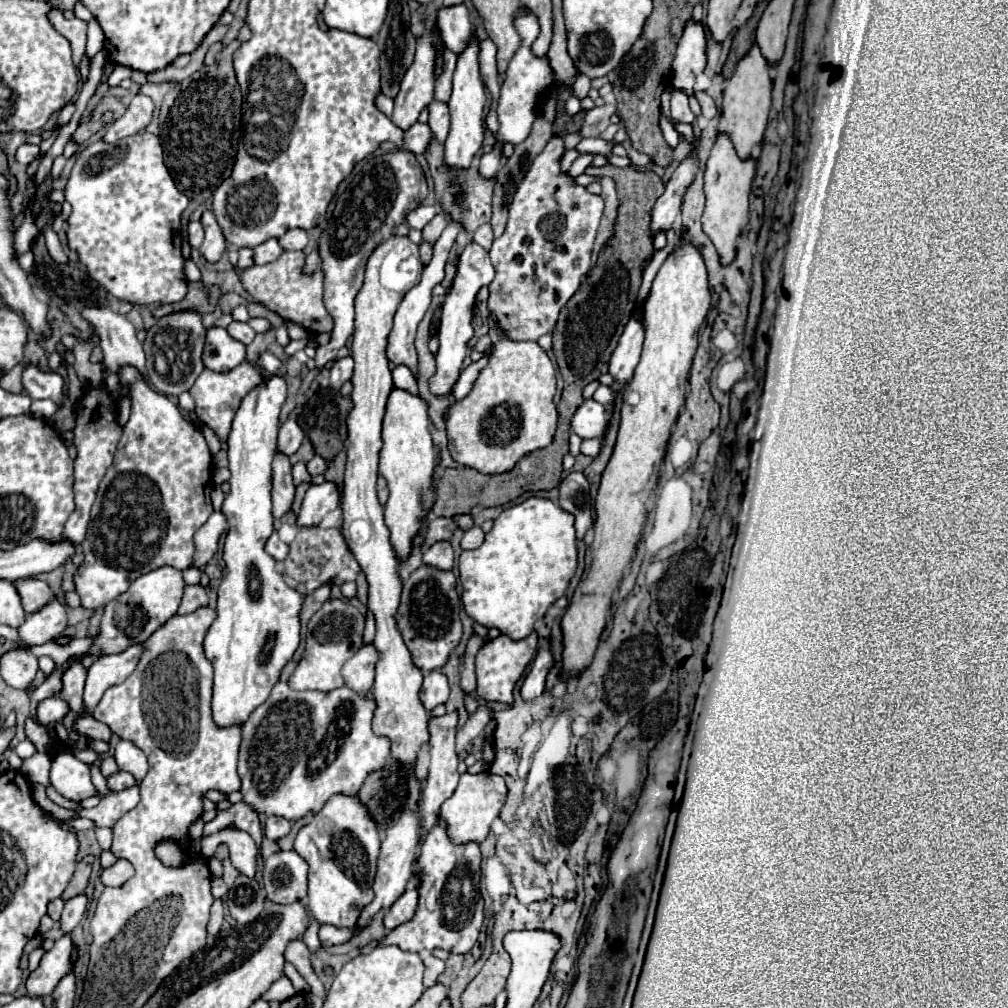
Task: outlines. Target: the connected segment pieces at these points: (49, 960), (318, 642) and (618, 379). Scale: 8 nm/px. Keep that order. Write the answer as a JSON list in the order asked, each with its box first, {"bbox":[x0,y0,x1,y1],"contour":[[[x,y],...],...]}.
[{"bbox":[26,937,72,997],"contour":[[[60,937],[50,951],[40,959],[38,969],[26,977],[26,989],[32,997],[50,995],[56,989],[56,983],[68,973],[68,955],[72,953],[72,937]]]},{"bbox":[288,599,364,691],"contour":[[[328,599],[316,615],[308,621],[308,635],[302,659],[298,661],[294,673],[288,679],[288,685],[296,691],[316,689],[316,691],[332,691],[344,685],[340,675],[340,667],[362,647],[362,631],[364,631],[364,617],[362,613],[352,607],[348,601]]]},{"bbox":[608,319,644,393],"contour":[[[630,319],[630,323],[624,329],[624,335],[620,337],[620,343],[608,363],[608,373],[614,379],[610,389],[614,393],[618,393],[632,377],[632,371],[640,359],[642,343],[644,343],[644,327],[640,327],[640,319]]]}]

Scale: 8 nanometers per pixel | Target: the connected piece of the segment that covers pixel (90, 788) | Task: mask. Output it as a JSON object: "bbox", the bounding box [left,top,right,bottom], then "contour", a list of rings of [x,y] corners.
{"bbox":[50,751,98,803],"contour":[[[66,751],[56,753],[52,757],[50,783],[62,797],[76,801],[76,803],[98,795],[96,787],[90,781],[88,765],[78,761],[72,753],[66,753]]]}

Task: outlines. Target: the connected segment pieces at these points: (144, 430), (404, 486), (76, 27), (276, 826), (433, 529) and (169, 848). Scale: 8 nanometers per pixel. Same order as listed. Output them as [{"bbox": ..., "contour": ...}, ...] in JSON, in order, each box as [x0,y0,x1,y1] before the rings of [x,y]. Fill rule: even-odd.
[{"bbox":[74,365,214,609],"contour":[[[124,365],[116,371],[116,375],[120,379],[120,387],[130,395],[132,413],[122,429],[122,439],[118,443],[114,463],[100,481],[86,539],[82,543],[84,563],[74,575],[76,593],[80,595],[80,607],[84,609],[104,607],[108,601],[124,593],[134,579],[158,567],[170,565],[178,571],[188,569],[194,557],[192,537],[196,529],[200,529],[212,515],[210,491],[214,465],[200,429],[194,423],[186,421],[180,409],[168,397],[150,389],[144,375],[136,367]]]},{"bbox":[380,389,436,559],"contour":[[[392,389],[382,423],[384,447],[380,451],[380,475],[386,479],[390,489],[390,497],[384,507],[384,521],[390,529],[390,541],[398,559],[406,559],[410,555],[414,537],[420,533],[422,523],[436,501],[436,489],[432,479],[436,467],[436,451],[428,425],[428,407],[422,397]]]},{"bbox":[50,9,88,67],"contour":[[[58,9],[50,11],[50,19],[52,19],[52,25],[56,27],[56,31],[60,31],[70,41],[70,47],[74,53],[74,63],[78,67],[80,59],[84,55],[84,49],[86,49],[86,27],[88,27],[88,23],[76,19],[76,17],[64,19],[62,11],[58,11]]]},{"bbox":[264,817,290,841],"contour":[[[268,817],[264,825],[264,835],[272,841],[278,841],[290,833],[290,821],[282,817]]]},{"bbox":[424,517,456,549],"contour":[[[432,517],[430,523],[428,523],[428,531],[426,531],[426,539],[424,539],[424,549],[432,547],[438,541],[450,541],[454,529],[456,529],[456,525],[454,525],[452,519]]]},{"bbox":[156,843,184,867],"contour":[[[160,843],[160,847],[156,847],[156,855],[160,855],[160,859],[172,867],[184,863],[184,853],[174,843]]]}]

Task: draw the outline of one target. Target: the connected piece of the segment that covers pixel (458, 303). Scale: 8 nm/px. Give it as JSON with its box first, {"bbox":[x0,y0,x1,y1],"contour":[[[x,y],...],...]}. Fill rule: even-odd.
{"bbox":[428,243,494,397],"contour":[[[470,243],[462,253],[460,253],[460,263],[458,263],[458,273],[454,277],[454,287],[452,291],[446,295],[446,301],[442,305],[442,325],[440,325],[440,349],[436,355],[436,371],[430,377],[428,385],[430,385],[430,393],[436,397],[450,397],[454,383],[460,377],[462,371],[462,361],[466,357],[468,351],[468,341],[474,335],[472,331],[472,307],[474,307],[474,299],[480,287],[490,285],[494,279],[494,271],[488,259],[488,251],[482,249],[476,243]]]}

